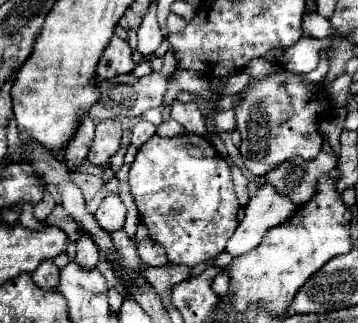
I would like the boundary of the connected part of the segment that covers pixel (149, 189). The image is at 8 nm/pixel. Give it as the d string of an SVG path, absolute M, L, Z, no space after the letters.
M184 133L178 137L152 135L140 149L130 167L130 189L136 201L140 221L148 227L150 239L166 249L170 263L196 267L214 259L224 251L226 239L238 227L238 197L234 193L228 163L216 153L216 149L200 135Z

